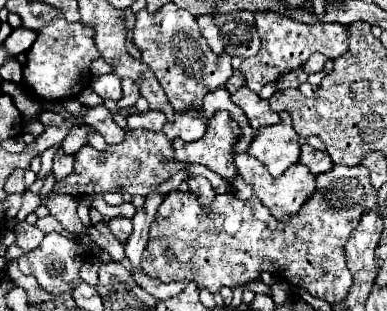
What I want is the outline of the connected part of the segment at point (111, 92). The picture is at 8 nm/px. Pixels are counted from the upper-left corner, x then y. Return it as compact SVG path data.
M102 75L96 77L92 83L94 93L98 93L104 99L112 99L112 101L120 101L122 99L122 85L120 85L120 77L118 75Z

